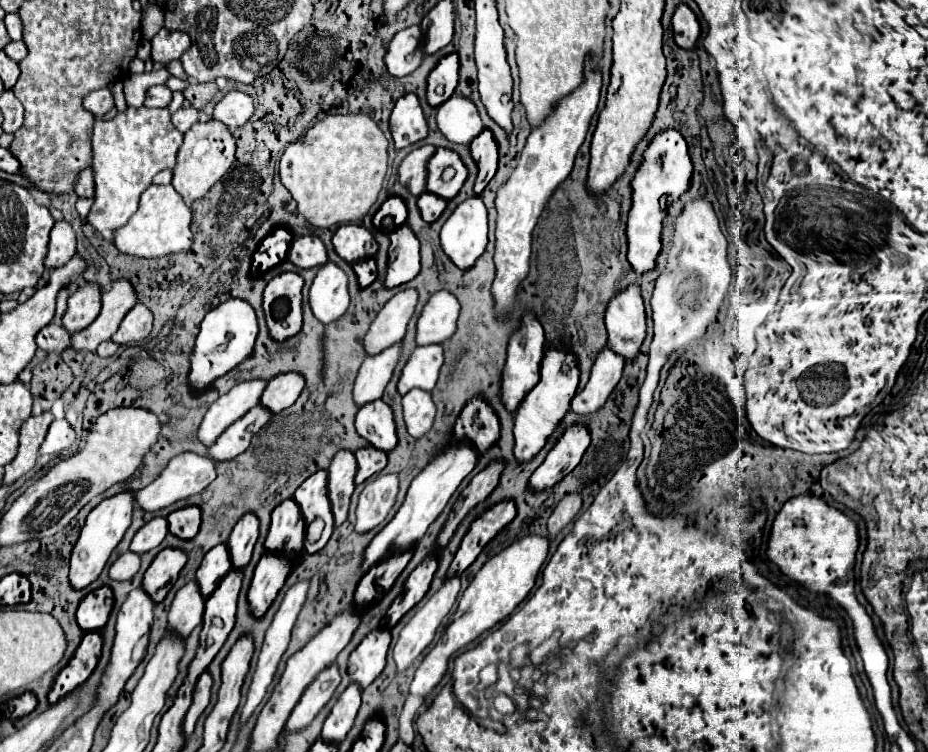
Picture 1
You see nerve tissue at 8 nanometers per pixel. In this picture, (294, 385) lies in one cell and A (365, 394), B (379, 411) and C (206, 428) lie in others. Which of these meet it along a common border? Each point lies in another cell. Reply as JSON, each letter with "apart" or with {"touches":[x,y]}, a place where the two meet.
{"A":"apart","B":"apart","C":{"touches":[262,392]}}

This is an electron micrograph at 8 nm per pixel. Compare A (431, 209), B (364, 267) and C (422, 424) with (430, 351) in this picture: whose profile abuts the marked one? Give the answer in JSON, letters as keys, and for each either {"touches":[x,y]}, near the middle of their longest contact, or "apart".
{"A":"apart","B":"apart","C":{"touches":[417,388]}}

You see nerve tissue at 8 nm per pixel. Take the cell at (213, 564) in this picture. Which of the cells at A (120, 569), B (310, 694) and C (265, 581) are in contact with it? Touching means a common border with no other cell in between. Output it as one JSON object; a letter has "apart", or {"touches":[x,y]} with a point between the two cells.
{"A":"apart","B":"apart","C":"apart"}

